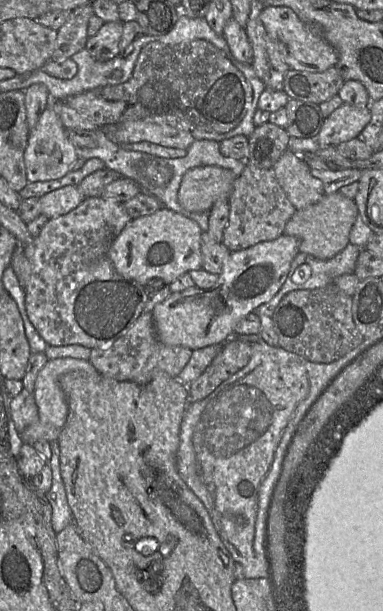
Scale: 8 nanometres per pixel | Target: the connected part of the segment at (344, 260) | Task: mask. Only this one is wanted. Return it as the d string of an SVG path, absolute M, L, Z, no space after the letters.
M349 243L333 258L322 260L299 252L291 263L289 274L280 290L268 302L253 310L258 316L272 317L282 298L291 291L316 289L333 284L335 278L355 271L362 248Z

